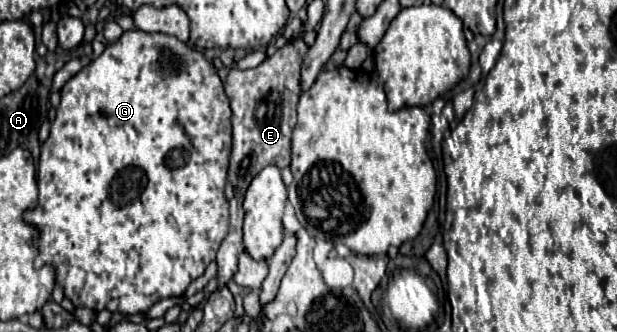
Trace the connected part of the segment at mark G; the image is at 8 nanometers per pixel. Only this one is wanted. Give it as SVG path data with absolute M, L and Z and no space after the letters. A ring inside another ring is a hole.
M131 30L125 32L115 44L109 44L105 48L105 52L101 56L97 56L89 66L85 66L79 74L75 74L61 90L61 104L57 108L57 116L55 122L51 124L51 132L49 138L45 140L45 144L41 146L41 158L39 158L39 170L37 170L37 186L39 186L39 202L35 208L25 210L23 218L27 224L35 226L39 232L37 238L37 248L39 254L35 258L35 266L41 268L45 264L55 268L55 280L57 284L63 288L65 296L75 304L75 306L87 306L95 312L99 312L101 308L109 310L109 312L121 312L121 314L137 314L137 312L149 312L149 308L153 304L157 304L163 298L171 298L171 296L183 296L183 292L187 290L187 286L197 280L207 264L215 258L223 238L227 236L229 230L229 202L225 198L225 178L227 178L227 168L229 168L229 152L231 152L231 122L229 122L229 108L227 112L223 110L207 110L205 108L205 116L215 116L215 126L211 120L209 132L201 138L193 138L189 140L185 134L185 128L181 126L179 120L179 112L177 106L183 104L185 100L199 100L199 102L227 102L227 96L223 92L223 84L219 80L219 76L215 74L213 66L203 58L203 54L195 48L191 48L189 44L179 42L173 36L165 36L165 34L145 34L141 30ZM129 168L137 168L141 170L141 178L129 178L129 174L125 174ZM133 182L133 186L129 188L127 184Z

